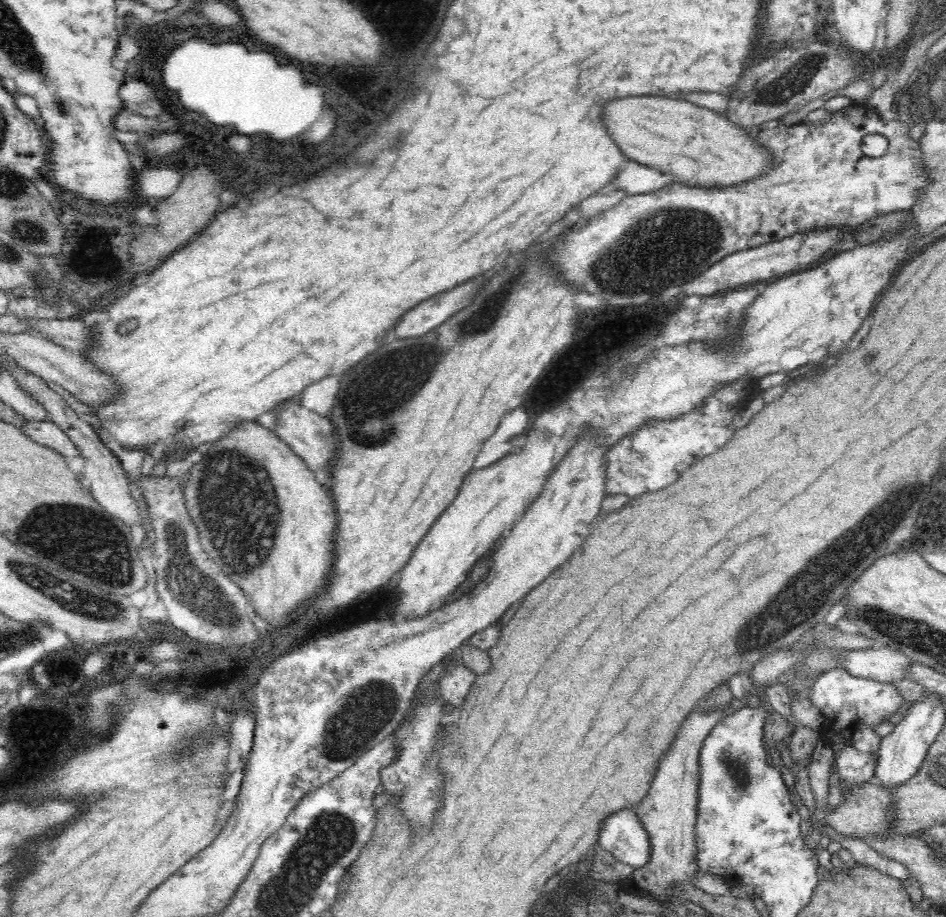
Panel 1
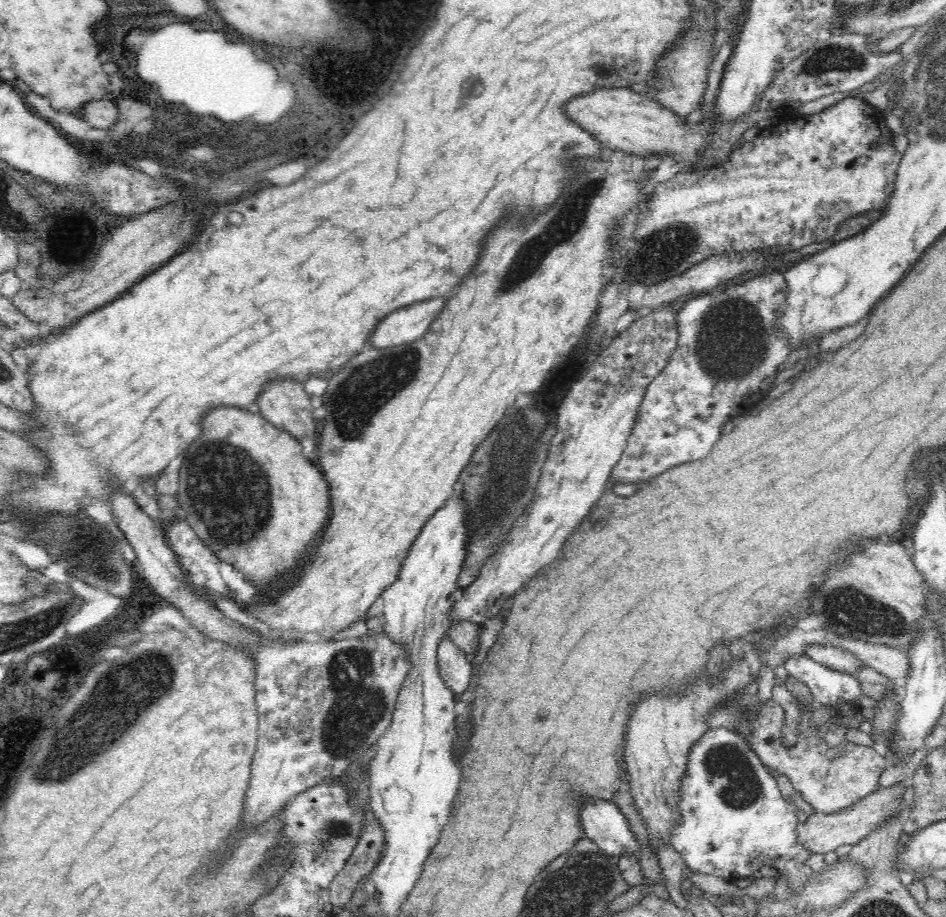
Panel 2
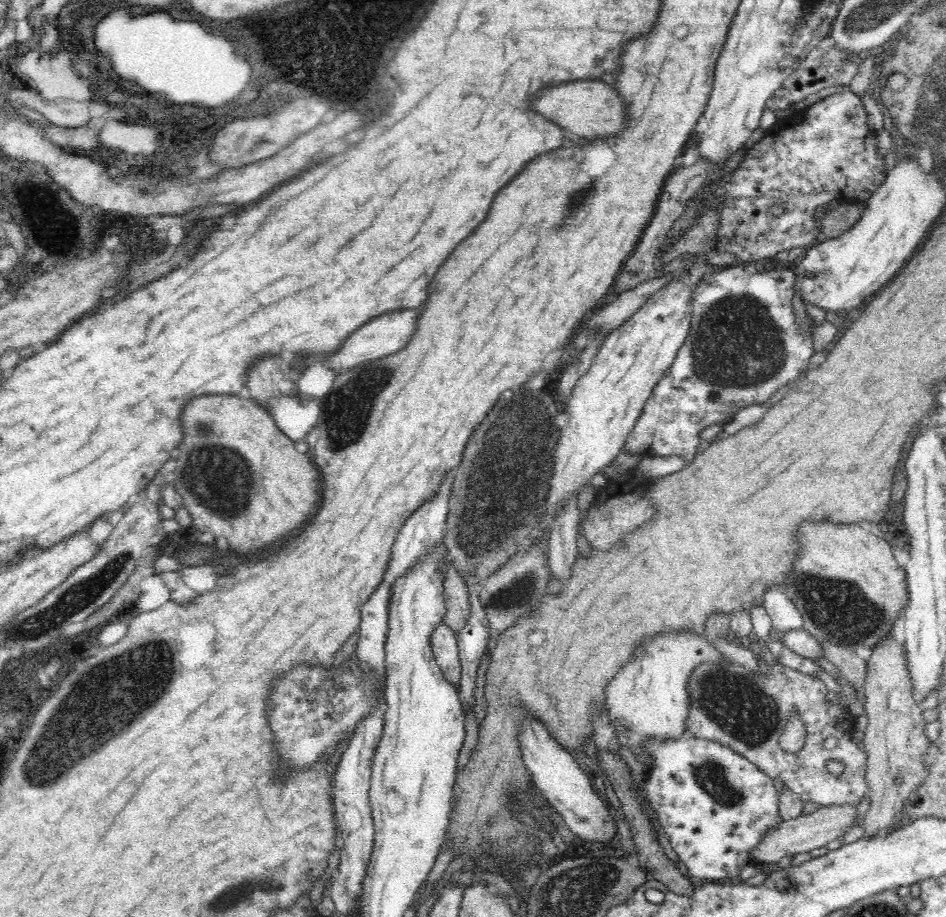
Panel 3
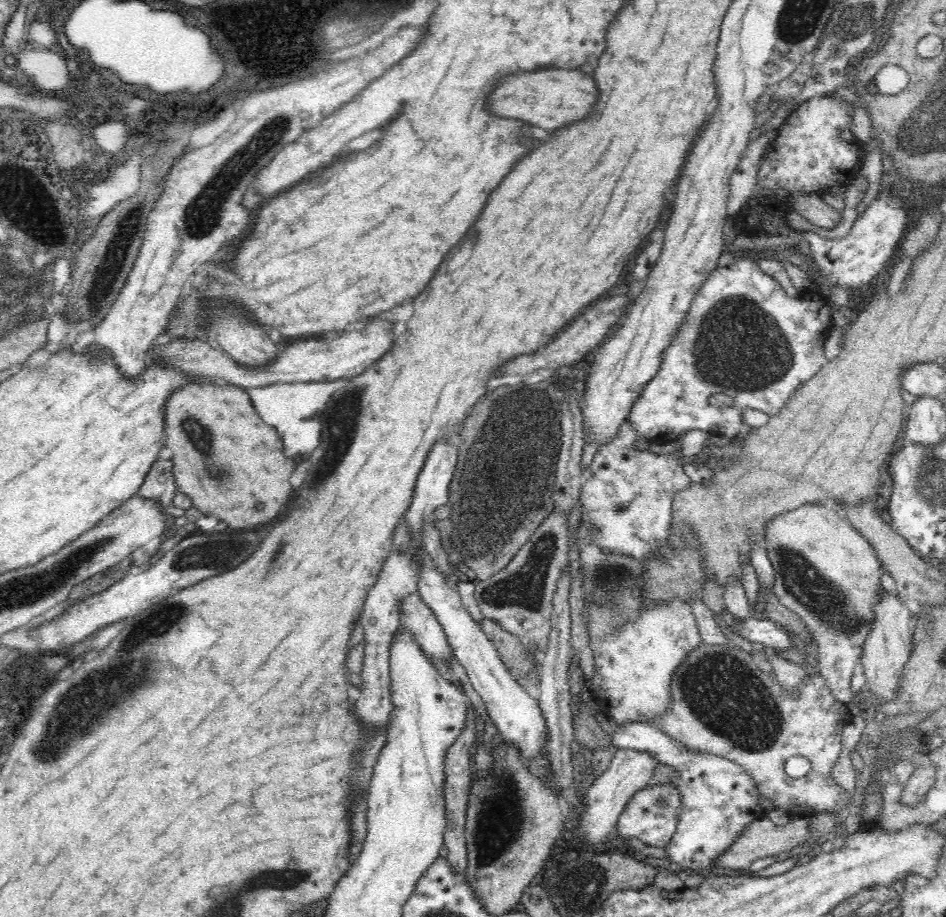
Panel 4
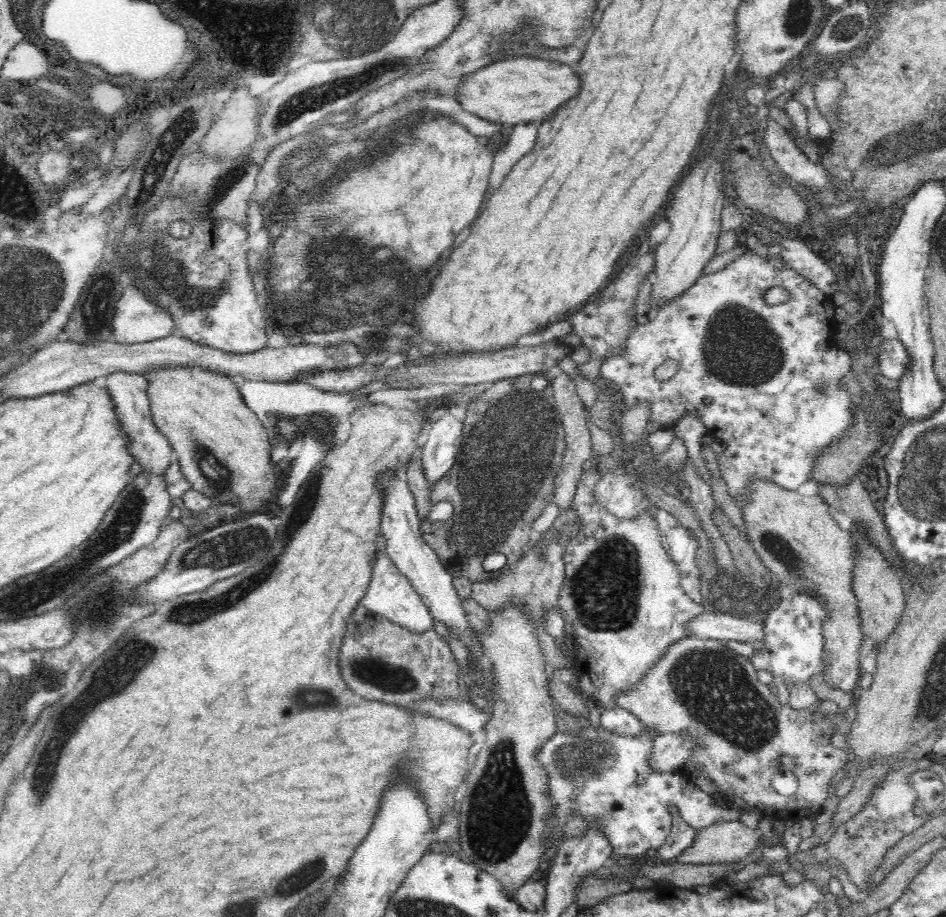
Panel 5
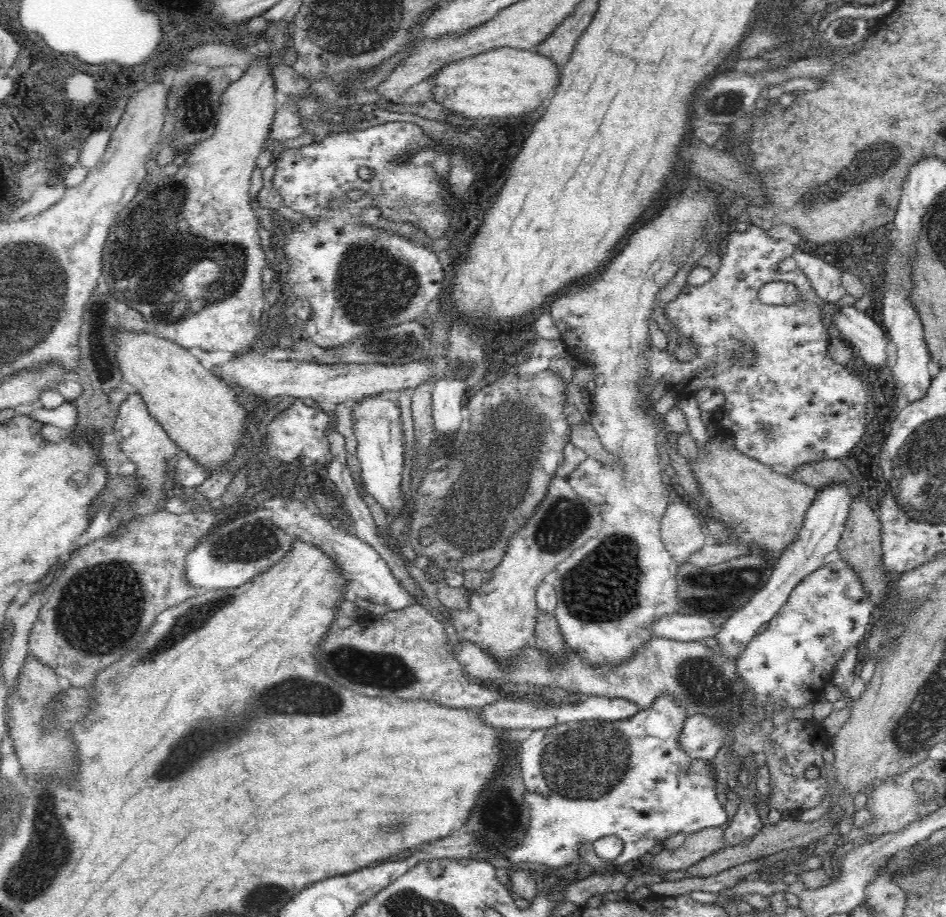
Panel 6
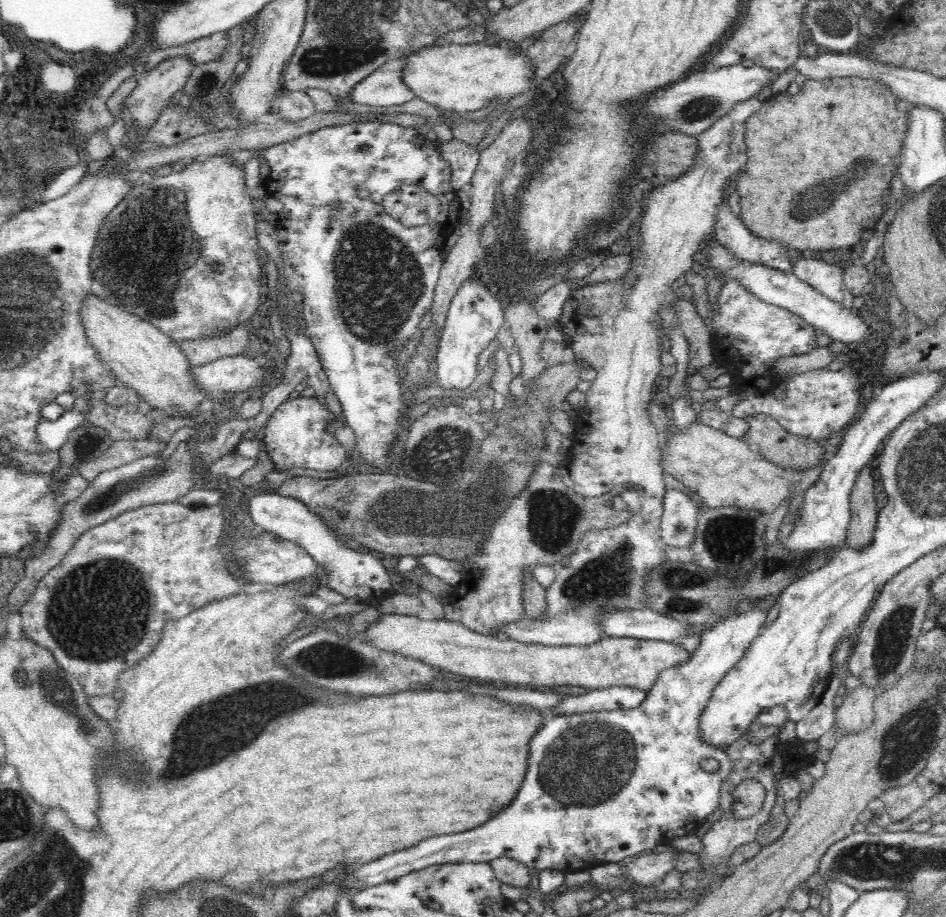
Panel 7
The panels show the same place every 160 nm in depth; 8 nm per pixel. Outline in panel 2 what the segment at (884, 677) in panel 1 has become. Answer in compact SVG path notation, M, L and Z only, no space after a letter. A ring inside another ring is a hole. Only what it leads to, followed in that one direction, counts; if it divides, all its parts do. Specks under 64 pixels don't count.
M812 644L806 648L806 656L813 659L816 663L825 665L826 667L838 672L855 675L860 672L860 668L864 668L866 663L862 663L858 657L852 653L830 645L822 646L820 644Z

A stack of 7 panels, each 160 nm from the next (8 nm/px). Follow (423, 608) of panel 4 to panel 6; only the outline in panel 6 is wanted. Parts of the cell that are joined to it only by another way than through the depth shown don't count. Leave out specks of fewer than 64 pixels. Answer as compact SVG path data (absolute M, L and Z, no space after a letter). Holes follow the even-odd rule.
M288 496L266 498L262 506L270 510L270 519L274 526L302 542L315 544L333 560L335 566L341 570L343 577L347 580L343 600L350 600L359 608L366 608L366 612L378 615L394 609L403 609L416 603L416 598L400 585L384 559L372 546L362 541L356 534L346 533L339 524L324 517L322 513L316 513L310 503Z

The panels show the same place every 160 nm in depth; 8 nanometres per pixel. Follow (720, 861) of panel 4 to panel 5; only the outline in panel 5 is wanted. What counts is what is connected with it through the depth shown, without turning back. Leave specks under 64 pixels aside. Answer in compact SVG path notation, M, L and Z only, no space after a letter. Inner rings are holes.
M736 817L730 822L716 823L700 829L684 852L676 857L677 863L722 864L743 860L754 852L762 834Z

